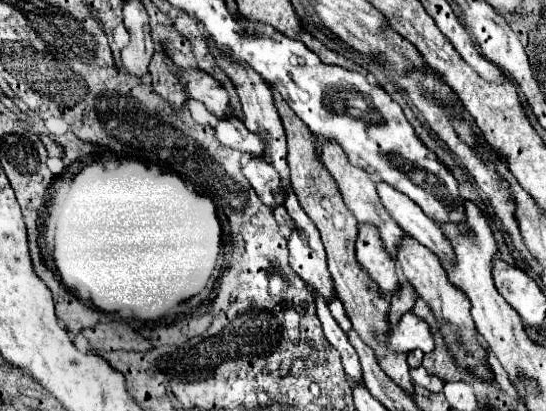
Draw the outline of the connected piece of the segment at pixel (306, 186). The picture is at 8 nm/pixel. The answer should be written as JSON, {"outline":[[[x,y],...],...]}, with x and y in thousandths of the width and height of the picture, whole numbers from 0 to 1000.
{"outline":[[[500,224],[504,238],[504,258],[511,268],[511,282],[518,292],[522,307],[522,326],[526,326],[526,399],[533,409],[533,448],[537,462],[548,482],[551,506],[562,516],[562,526],[577,540],[581,560],[588,564],[588,584],[592,599],[599,608],[599,642],[603,642],[603,662],[614,691],[614,710],[625,725],[639,779],[647,783],[650,808],[665,822],[665,832],[672,832],[683,852],[687,866],[701,895],[701,905],[723,925],[742,954],[756,949],[753,920],[749,920],[749,891],[742,876],[742,861],[723,861],[709,832],[709,749],[712,749],[712,730],[701,725],[690,701],[687,686],[679,676],[668,672],[668,662],[661,657],[661,647],[650,633],[650,579],[658,569],[654,555],[654,535],[647,530],[647,521],[636,511],[625,467],[617,462],[617,448],[610,438],[610,428],[599,418],[599,409],[581,389],[577,375],[577,326],[570,326],[570,316],[540,282],[533,277],[529,258],[518,253],[518,238]]]}

